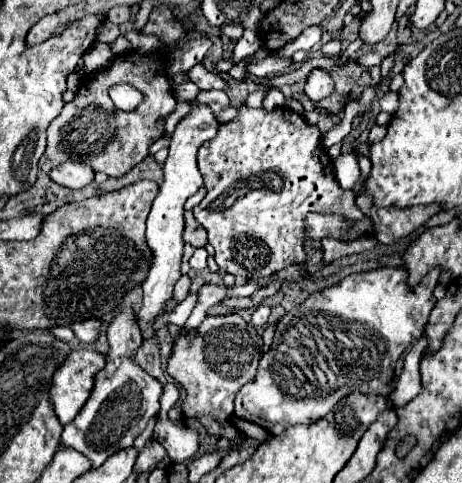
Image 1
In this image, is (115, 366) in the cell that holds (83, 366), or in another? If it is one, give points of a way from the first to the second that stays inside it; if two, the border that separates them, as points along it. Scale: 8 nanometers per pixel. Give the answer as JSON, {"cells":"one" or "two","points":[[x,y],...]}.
{"cells":"two","points":[[83,406],[84,403],[88,402],[88,397],[91,395],[96,373],[101,371],[104,365],[106,365],[105,355]]}

